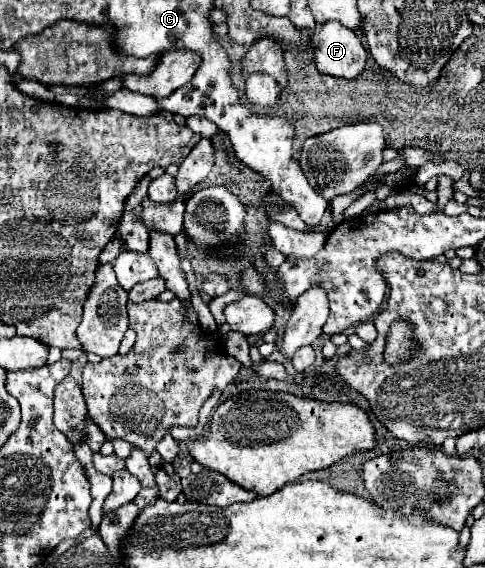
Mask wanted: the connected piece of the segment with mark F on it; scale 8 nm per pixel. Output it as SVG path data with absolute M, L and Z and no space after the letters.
M325 22L321 30L313 32L313 52L315 52L315 66L321 74L339 76L339 78L357 78L367 62L367 50L363 48L361 40L355 36L353 30L341 26L339 22Z

